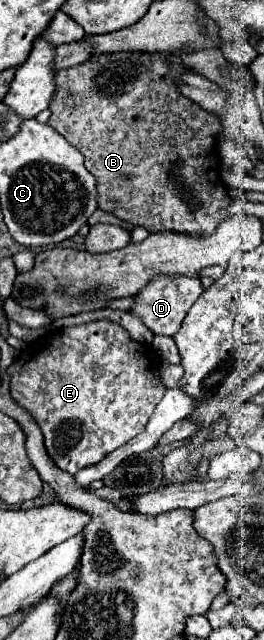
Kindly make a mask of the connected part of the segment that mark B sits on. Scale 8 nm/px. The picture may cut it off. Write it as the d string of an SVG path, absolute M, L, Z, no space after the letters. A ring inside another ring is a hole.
M134 51L134 53L112 53L112 55L102 53L102 55L94 55L92 59L88 59L82 65L58 71L56 91L54 91L54 97L50 101L52 115L50 115L48 125L52 125L52 129L56 129L64 139L70 141L70 145L74 145L84 155L86 169L96 177L98 207L102 211L108 211L108 213L116 215L118 219L128 221L132 225L140 225L140 227L148 229L150 233L172 231L172 233L186 233L186 235L208 235L208 233L212 233L216 229L216 225L220 225L220 221L224 221L224 217L232 217L226 211L228 205L230 205L230 197L226 193L226 187L224 187L222 179L218 177L220 175L220 157L218 157L218 139L216 137L222 131L222 125L220 125L216 115L210 115L200 105L186 99L178 91L178 85L176 85L174 77L178 73L182 73L182 71L184 71L184 67L170 63L164 53L140 53L140 51Z

